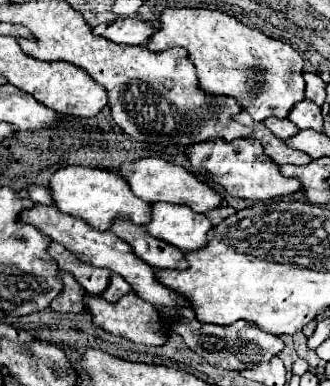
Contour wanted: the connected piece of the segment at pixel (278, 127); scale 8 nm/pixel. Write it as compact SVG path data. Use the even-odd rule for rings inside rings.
M267 118L267 120L263 120L263 124L265 124L275 136L279 136L281 140L287 140L287 138L293 136L295 132L299 132L299 128L297 128L291 120L287 120L287 118L283 118L283 120L279 120L279 118Z

